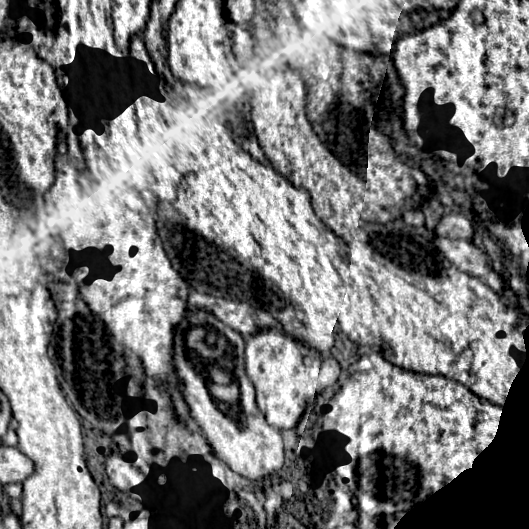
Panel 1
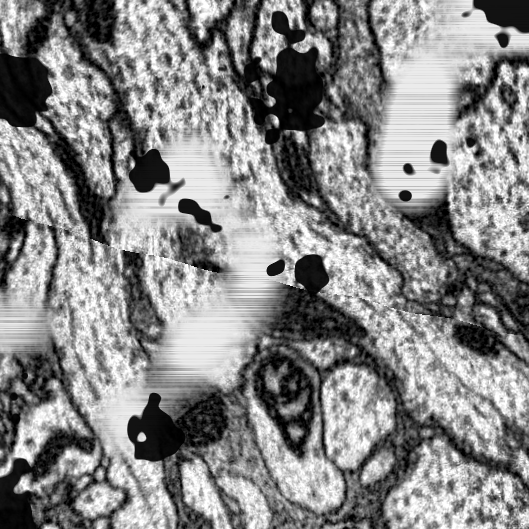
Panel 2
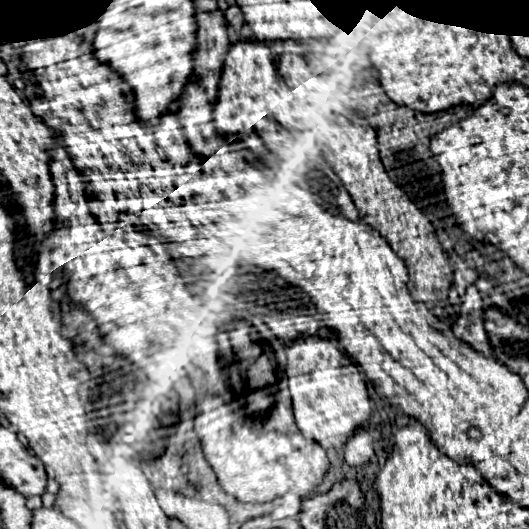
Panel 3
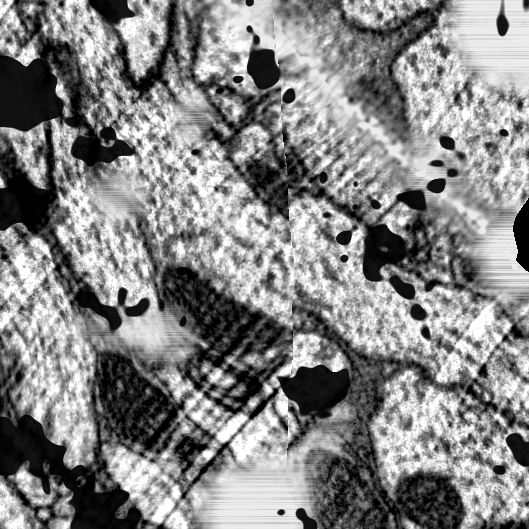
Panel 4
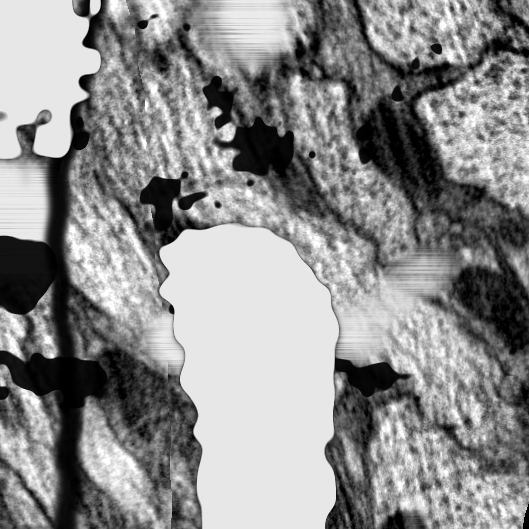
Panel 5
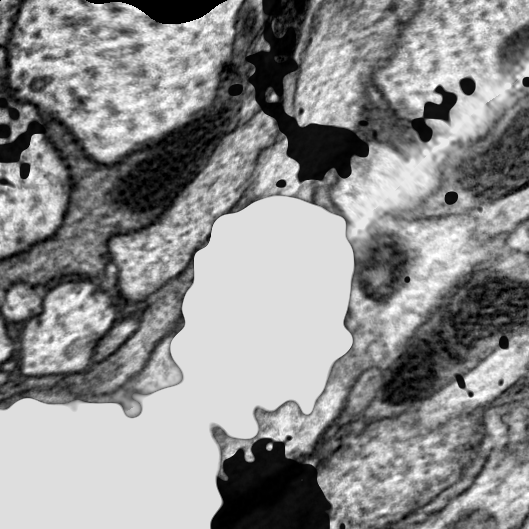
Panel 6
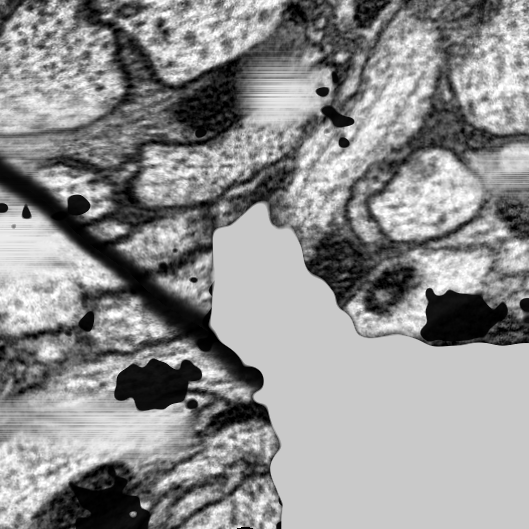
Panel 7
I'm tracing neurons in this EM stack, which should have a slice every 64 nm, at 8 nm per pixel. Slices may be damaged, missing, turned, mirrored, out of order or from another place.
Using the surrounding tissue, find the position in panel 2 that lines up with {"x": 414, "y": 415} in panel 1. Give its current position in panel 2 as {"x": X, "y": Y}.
{"x": 472, "y": 509}

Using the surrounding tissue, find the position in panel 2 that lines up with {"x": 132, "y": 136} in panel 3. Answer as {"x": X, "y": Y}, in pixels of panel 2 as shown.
{"x": 185, "y": 65}

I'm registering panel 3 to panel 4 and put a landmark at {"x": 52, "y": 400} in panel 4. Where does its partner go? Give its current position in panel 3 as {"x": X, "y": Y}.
{"x": 41, "y": 413}

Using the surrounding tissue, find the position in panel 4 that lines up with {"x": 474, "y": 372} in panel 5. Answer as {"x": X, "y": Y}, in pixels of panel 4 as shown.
{"x": 482, "y": 326}

